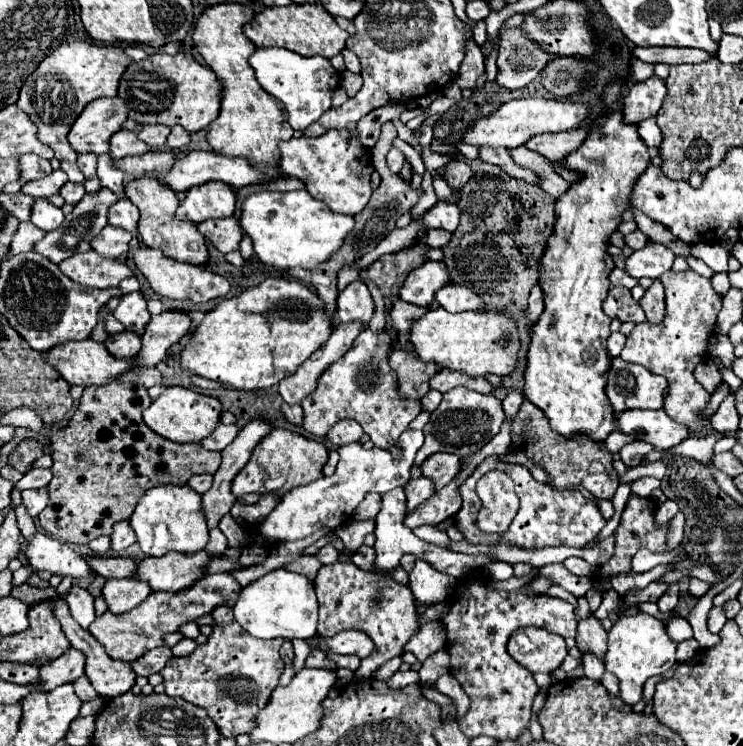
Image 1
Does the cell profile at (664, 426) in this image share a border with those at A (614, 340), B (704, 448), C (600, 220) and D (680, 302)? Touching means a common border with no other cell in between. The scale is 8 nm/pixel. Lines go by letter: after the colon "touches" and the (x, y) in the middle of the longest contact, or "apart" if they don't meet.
A: apart
B: touches (678, 443)
C: touches (616, 421)
D: touches (676, 420)

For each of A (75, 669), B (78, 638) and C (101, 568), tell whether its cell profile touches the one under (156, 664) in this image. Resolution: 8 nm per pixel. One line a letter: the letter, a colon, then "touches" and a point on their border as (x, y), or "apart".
A: apart
B: touches (133, 669)
C: apart

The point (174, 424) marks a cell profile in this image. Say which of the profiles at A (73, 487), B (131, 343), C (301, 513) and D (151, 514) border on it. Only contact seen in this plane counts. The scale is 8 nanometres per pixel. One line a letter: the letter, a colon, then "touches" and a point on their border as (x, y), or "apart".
A: touches (161, 435)
B: apart
C: apart
D: apart

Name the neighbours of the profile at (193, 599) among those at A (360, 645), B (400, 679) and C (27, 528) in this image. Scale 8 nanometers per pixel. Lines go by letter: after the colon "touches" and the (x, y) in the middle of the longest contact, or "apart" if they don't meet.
A: apart
B: apart
C: apart

